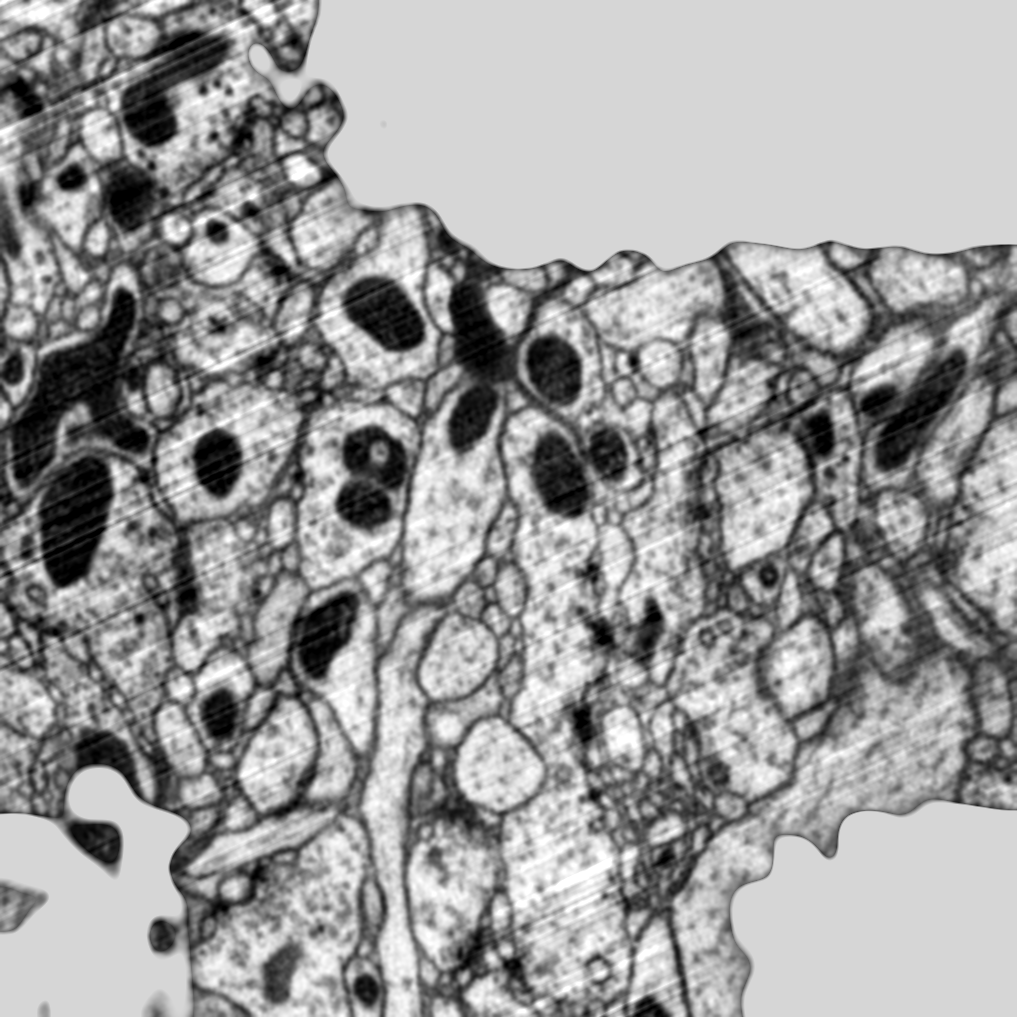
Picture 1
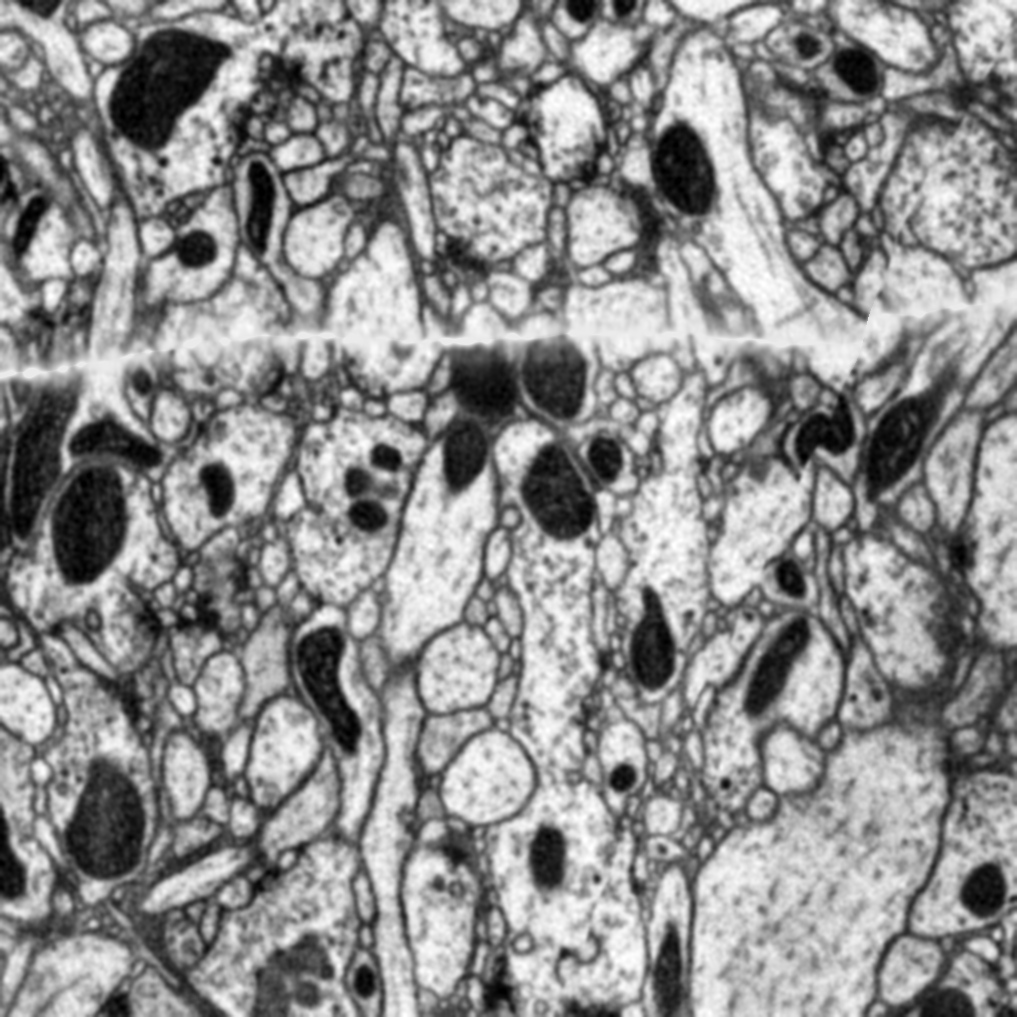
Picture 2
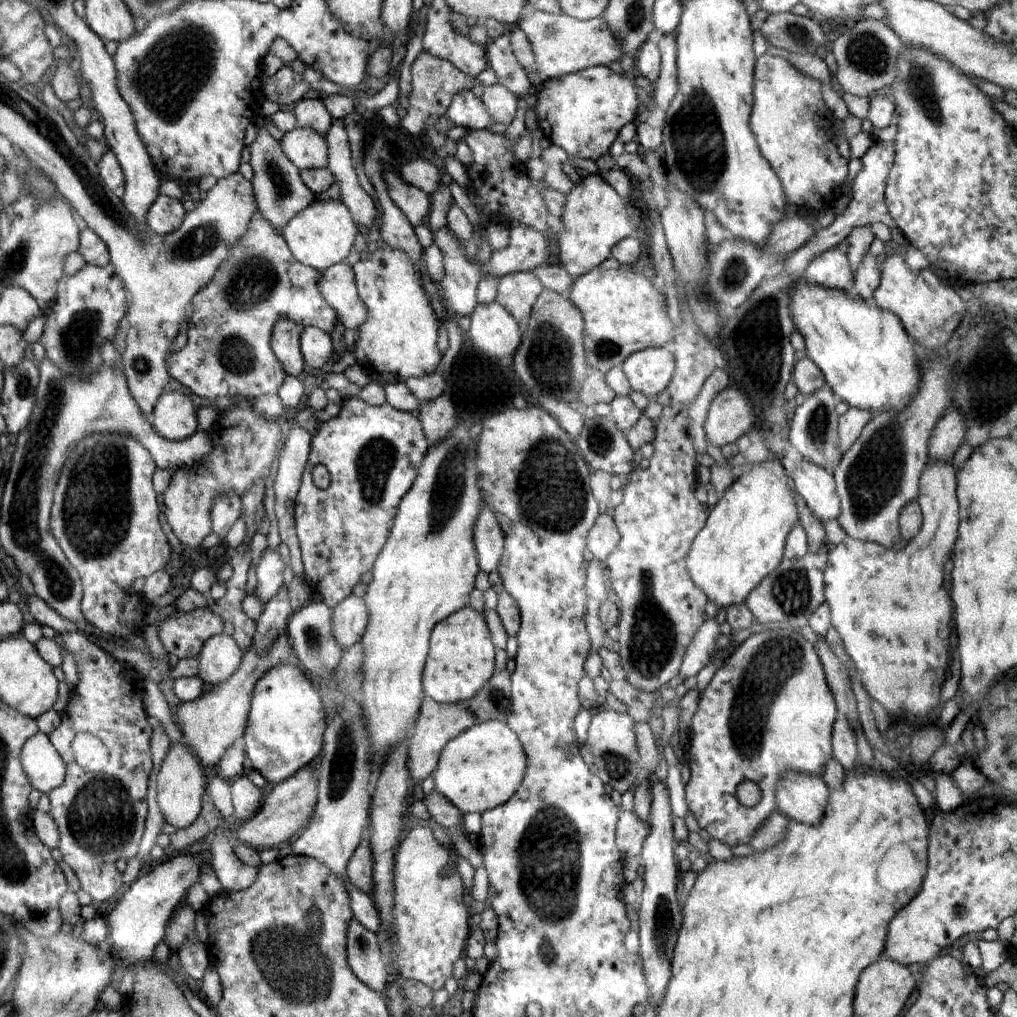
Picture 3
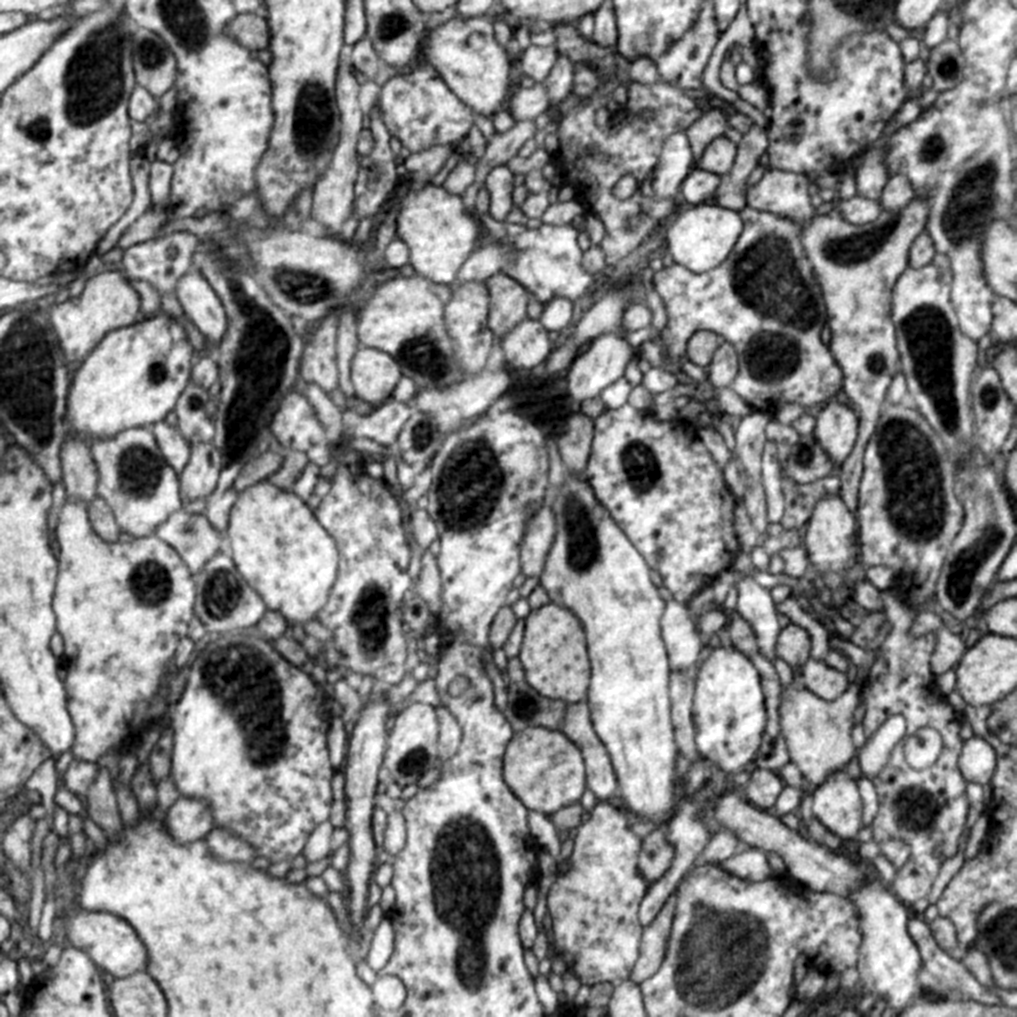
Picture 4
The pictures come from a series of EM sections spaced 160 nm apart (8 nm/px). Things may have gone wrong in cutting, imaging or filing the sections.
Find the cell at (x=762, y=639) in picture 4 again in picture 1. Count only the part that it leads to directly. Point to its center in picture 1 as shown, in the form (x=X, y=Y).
(x=282, y=527)

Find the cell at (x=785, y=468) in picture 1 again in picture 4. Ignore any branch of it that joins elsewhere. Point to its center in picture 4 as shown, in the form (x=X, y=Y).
(x=288, y=559)

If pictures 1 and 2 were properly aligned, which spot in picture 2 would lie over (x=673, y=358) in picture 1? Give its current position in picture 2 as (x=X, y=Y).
(x=674, y=369)

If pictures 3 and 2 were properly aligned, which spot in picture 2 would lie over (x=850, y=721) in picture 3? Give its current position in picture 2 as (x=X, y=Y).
(x=863, y=708)

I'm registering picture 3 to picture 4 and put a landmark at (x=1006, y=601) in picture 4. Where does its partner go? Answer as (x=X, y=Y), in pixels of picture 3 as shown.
(x=10, y=601)

